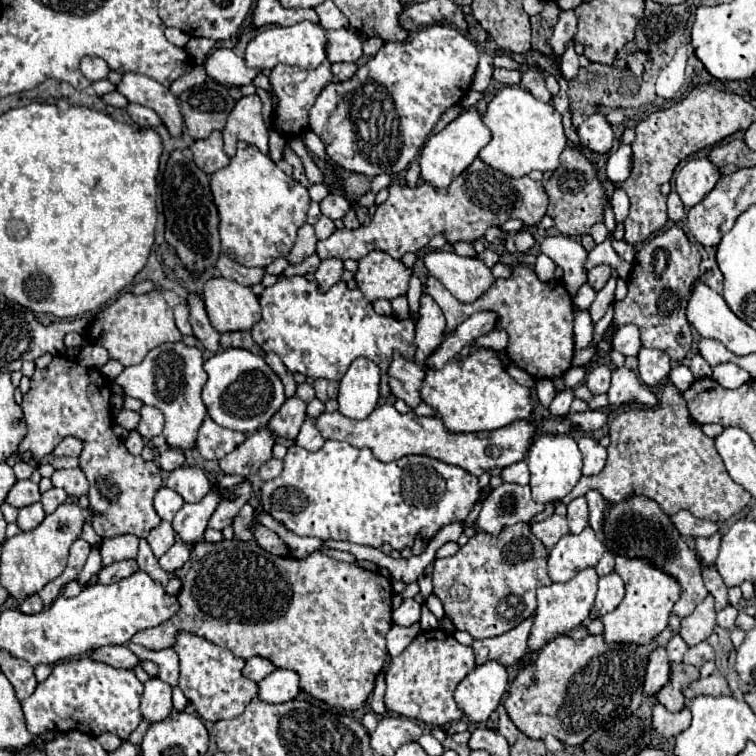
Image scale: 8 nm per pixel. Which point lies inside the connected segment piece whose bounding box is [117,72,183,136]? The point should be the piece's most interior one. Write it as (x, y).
(137, 88)

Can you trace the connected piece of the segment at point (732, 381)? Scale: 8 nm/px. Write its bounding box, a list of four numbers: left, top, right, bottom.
[711,362,751,388]

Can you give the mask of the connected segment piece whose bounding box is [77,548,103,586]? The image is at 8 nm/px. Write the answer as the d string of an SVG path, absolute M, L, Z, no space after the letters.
M93 548L91 554L89 554L89 558L87 558L85 568L81 570L81 574L79 574L79 578L77 578L77 582L79 582L81 586L87 586L89 580L91 580L101 568L103 568L103 564L101 564L101 554L99 554L97 548Z

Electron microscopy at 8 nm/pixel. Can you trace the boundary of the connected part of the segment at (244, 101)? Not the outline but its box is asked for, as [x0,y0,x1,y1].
[223,94,267,156]

